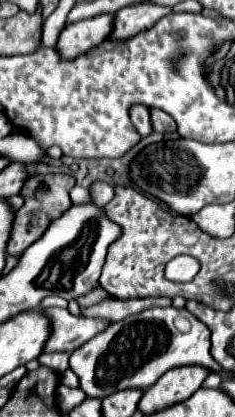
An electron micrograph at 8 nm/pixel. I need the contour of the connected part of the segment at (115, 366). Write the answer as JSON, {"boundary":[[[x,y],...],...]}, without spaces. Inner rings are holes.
{"boundary":[[[153,307],[145,309],[137,315],[131,315],[123,321],[111,323],[107,331],[89,339],[83,347],[71,353],[69,367],[81,381],[81,389],[87,397],[103,399],[121,389],[149,389],[157,383],[157,379],[181,365],[205,365],[213,371],[219,371],[217,361],[211,357],[209,347],[209,329],[197,317],[193,317],[187,309],[171,307]],[[177,319],[187,319],[187,331],[177,327]]]}

